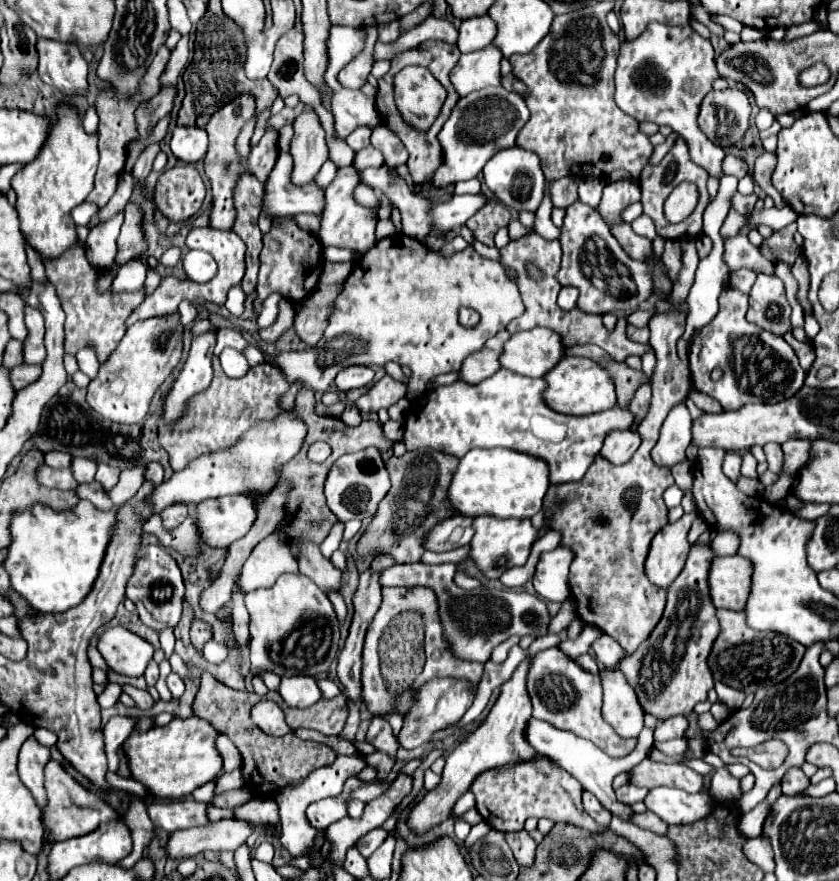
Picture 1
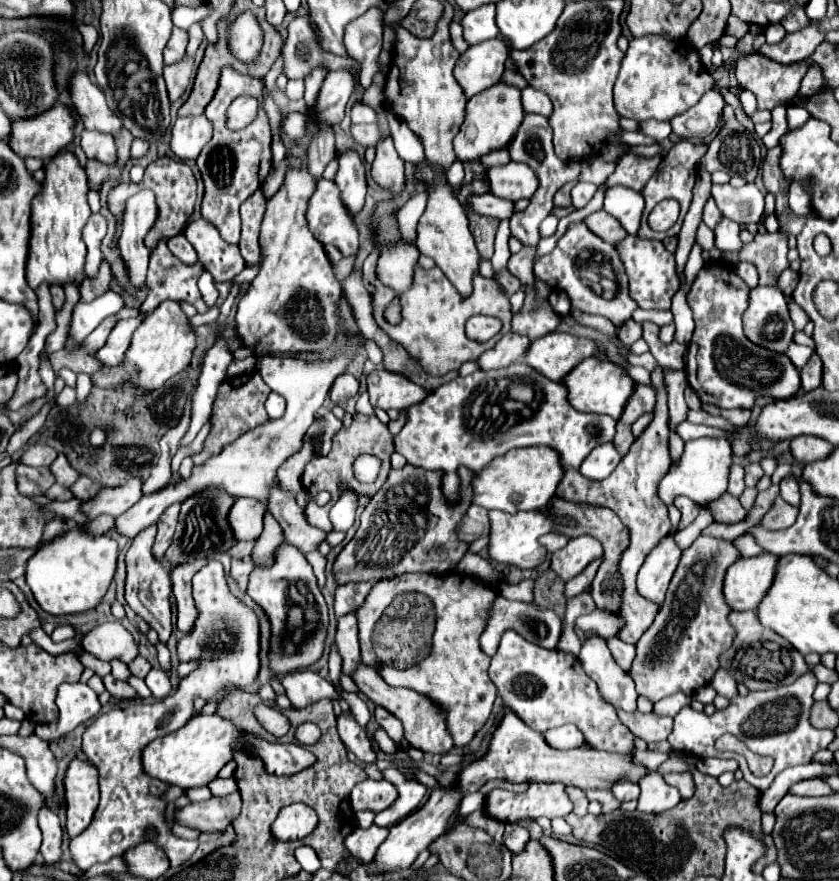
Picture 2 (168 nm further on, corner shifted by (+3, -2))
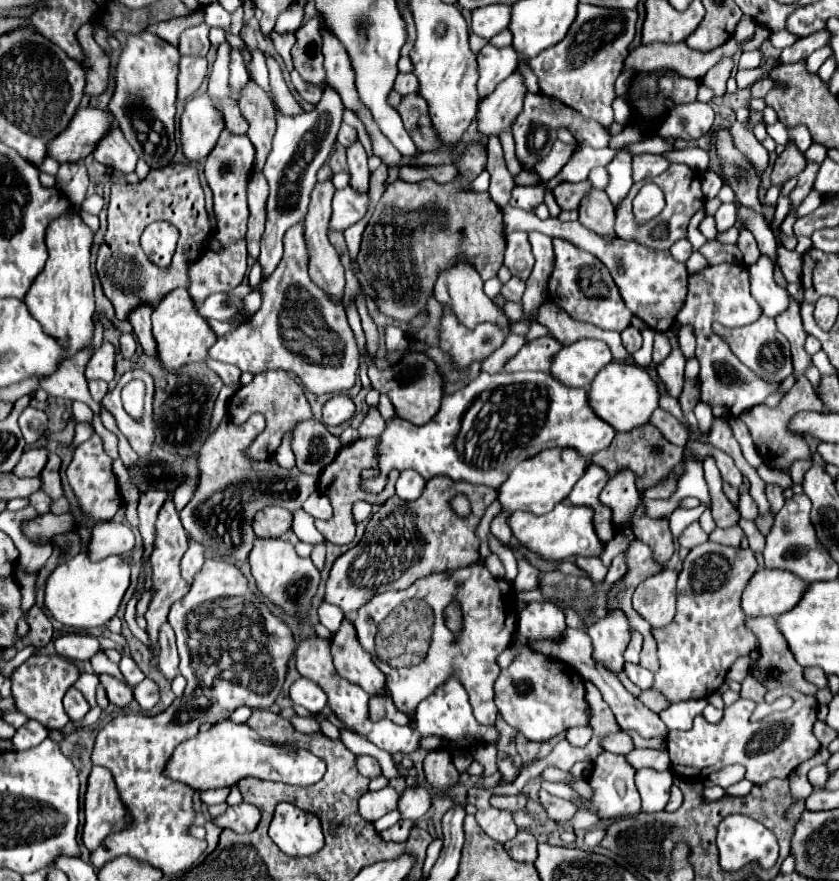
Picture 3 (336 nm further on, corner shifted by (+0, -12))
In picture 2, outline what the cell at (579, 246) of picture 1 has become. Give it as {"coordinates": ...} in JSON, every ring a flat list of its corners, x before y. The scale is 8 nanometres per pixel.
{"coordinates":[[584,221,568,225,556,249,536,261,534,273,552,289,566,291,572,307,582,313,602,315,612,323,622,325,632,317,632,311,636,309,636,303,628,293,628,275,622,267,618,251,614,251,614,247,604,239,598,239,598,235,594,235]]}

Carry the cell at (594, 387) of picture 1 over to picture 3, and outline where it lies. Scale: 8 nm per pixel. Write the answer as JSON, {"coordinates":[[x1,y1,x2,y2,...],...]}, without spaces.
{"coordinates":[[611,361,603,371,597,373,589,389,591,409,611,427,615,427,615,431,631,431,647,425,651,413,659,407,659,397,659,383,643,367,623,361]]}

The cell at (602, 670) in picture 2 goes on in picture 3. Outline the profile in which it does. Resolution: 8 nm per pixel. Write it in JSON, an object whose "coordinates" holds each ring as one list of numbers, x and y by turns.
{"coordinates":[[611,609,605,617,595,621,587,629,593,647,595,647,595,659,603,661,609,669,621,671,625,659,625,647,631,641,631,625,623,609]]}

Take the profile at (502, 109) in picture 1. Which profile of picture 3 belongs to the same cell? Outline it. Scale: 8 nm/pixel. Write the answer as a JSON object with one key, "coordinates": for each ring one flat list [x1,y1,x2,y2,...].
{"coordinates":[[515,71,489,97,479,101,477,119,481,133,491,137,511,127,523,109,525,95,527,95,527,87,523,75]]}

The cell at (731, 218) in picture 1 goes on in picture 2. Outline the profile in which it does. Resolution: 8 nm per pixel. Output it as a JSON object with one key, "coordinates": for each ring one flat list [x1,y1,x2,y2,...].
{"coordinates":[[710,197,710,199,706,201,706,205,704,205,704,215,702,215,702,221,704,221,710,229,716,229,716,225,720,223,722,218,722,213,718,211,718,207,716,207,714,199]]}

